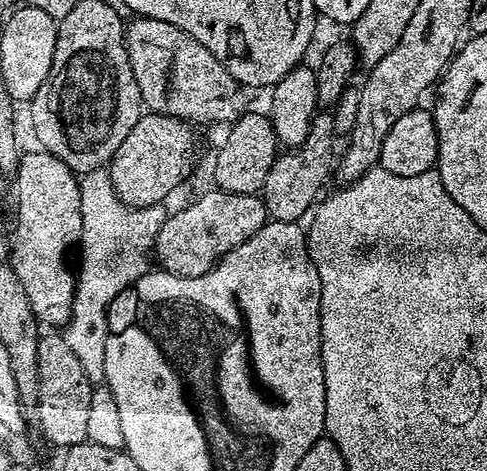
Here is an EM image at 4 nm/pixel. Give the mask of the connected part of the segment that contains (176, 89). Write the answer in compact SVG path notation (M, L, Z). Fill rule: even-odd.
M146 16L133 18L133 21L130 19L125 30L125 49L133 67L135 82L139 82L144 107L149 112L174 116L194 126L225 126L239 119L241 113L246 111L246 93L242 85L227 74L219 58L215 58L203 42L195 42L195 38L179 30L179 26Z

